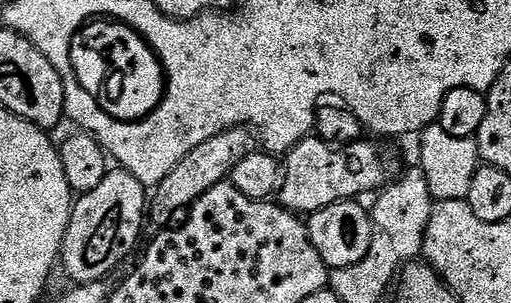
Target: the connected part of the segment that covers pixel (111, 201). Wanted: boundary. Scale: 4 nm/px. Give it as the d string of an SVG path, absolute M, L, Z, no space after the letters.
M118 167L108 170L105 179L89 193L82 194L71 206L69 227L65 231L61 269L64 269L75 285L84 285L110 278L110 273L130 255L145 229L145 214L149 209L146 186L130 173Z

